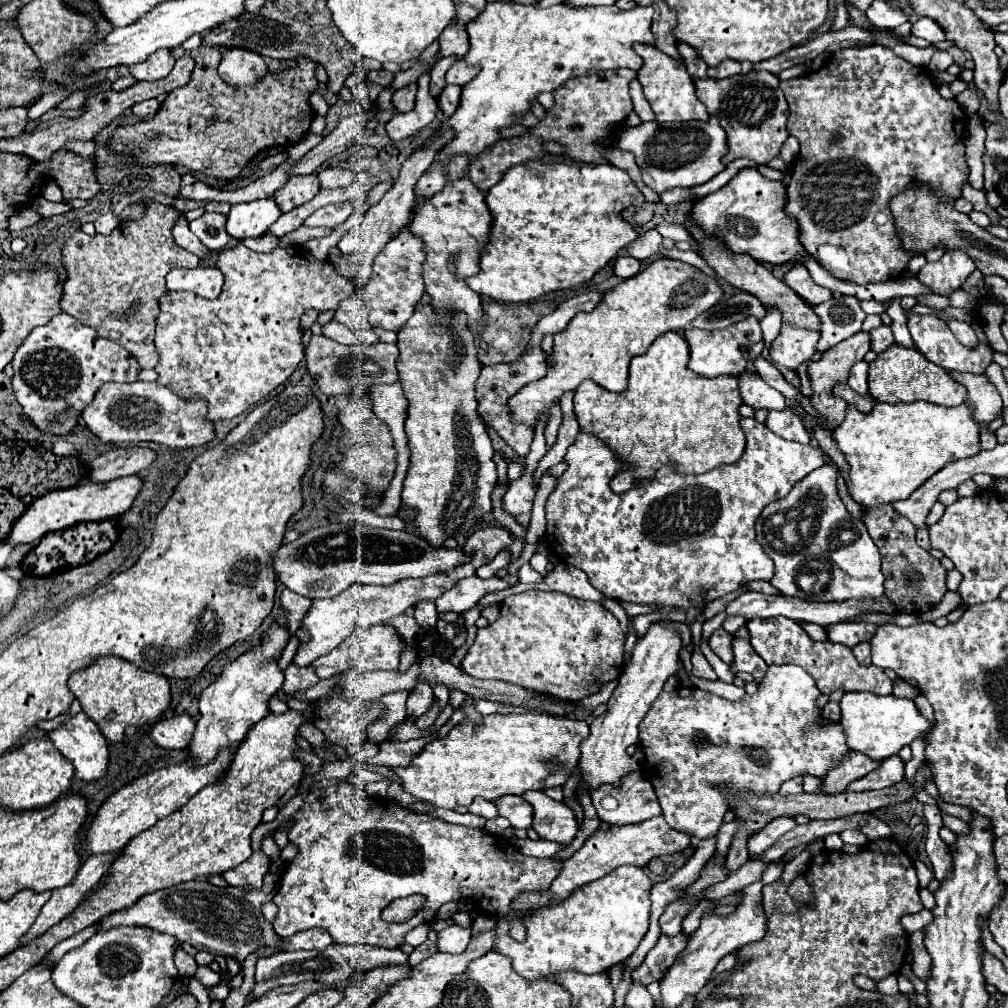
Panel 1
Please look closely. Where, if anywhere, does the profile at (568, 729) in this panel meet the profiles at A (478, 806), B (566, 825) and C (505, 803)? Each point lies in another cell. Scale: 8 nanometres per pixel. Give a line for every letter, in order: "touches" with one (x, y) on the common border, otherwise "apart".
A: touches (482, 798)
B: touches (532, 790)
C: touches (507, 794)

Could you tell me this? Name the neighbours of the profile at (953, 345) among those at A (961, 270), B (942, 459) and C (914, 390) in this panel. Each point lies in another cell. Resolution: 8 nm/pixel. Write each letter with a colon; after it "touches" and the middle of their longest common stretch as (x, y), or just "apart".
A: apart
B: apart
C: touches (930, 360)

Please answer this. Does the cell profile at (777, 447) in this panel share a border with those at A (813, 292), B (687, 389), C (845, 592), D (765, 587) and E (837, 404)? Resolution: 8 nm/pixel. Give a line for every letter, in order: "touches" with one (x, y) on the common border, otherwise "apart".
A: apart
B: touches (660, 466)
C: touches (762, 511)
D: touches (755, 580)
E: apart

